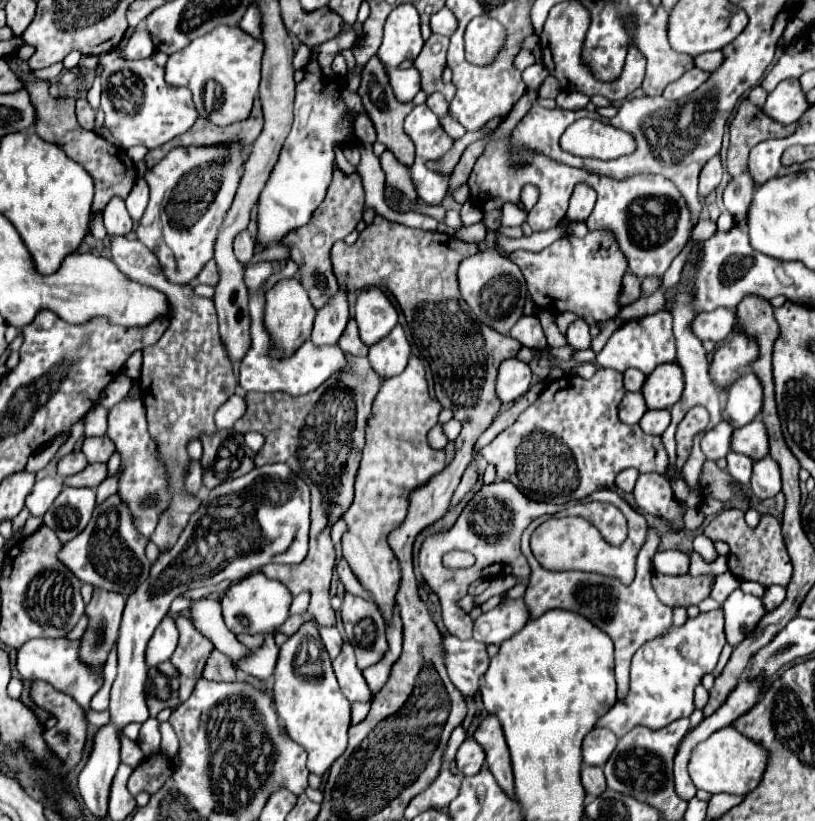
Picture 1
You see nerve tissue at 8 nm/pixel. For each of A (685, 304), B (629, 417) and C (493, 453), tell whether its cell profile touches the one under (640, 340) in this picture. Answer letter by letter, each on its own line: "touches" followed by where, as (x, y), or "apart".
A: touches (673, 336)
B: apart
C: touches (610, 368)

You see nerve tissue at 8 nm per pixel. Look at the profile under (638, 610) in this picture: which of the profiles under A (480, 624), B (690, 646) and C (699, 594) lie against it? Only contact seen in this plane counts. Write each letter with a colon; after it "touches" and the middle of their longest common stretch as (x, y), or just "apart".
A: touches (526, 607)
B: touches (632, 658)
C: touches (656, 594)

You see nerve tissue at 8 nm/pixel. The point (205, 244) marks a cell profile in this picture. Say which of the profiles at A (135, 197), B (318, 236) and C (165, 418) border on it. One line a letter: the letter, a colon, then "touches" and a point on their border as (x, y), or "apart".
A: touches (148, 196)
B: apart
C: touches (161, 264)

